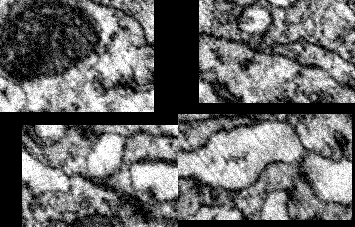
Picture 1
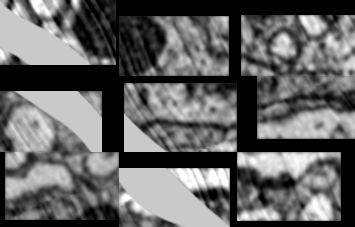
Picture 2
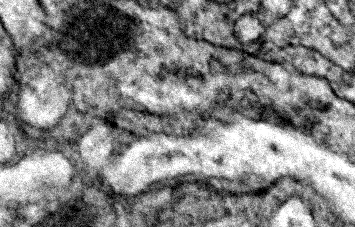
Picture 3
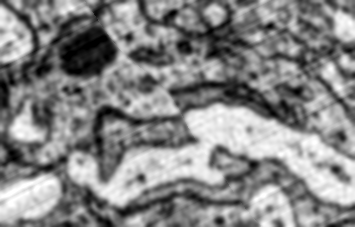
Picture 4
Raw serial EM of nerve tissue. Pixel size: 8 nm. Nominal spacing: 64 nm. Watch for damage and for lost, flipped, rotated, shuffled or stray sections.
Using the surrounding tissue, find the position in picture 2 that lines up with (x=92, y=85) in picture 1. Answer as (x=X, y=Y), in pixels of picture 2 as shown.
(x=164, y=87)

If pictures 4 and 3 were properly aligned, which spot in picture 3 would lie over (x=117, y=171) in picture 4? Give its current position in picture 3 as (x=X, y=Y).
(x=126, y=158)

